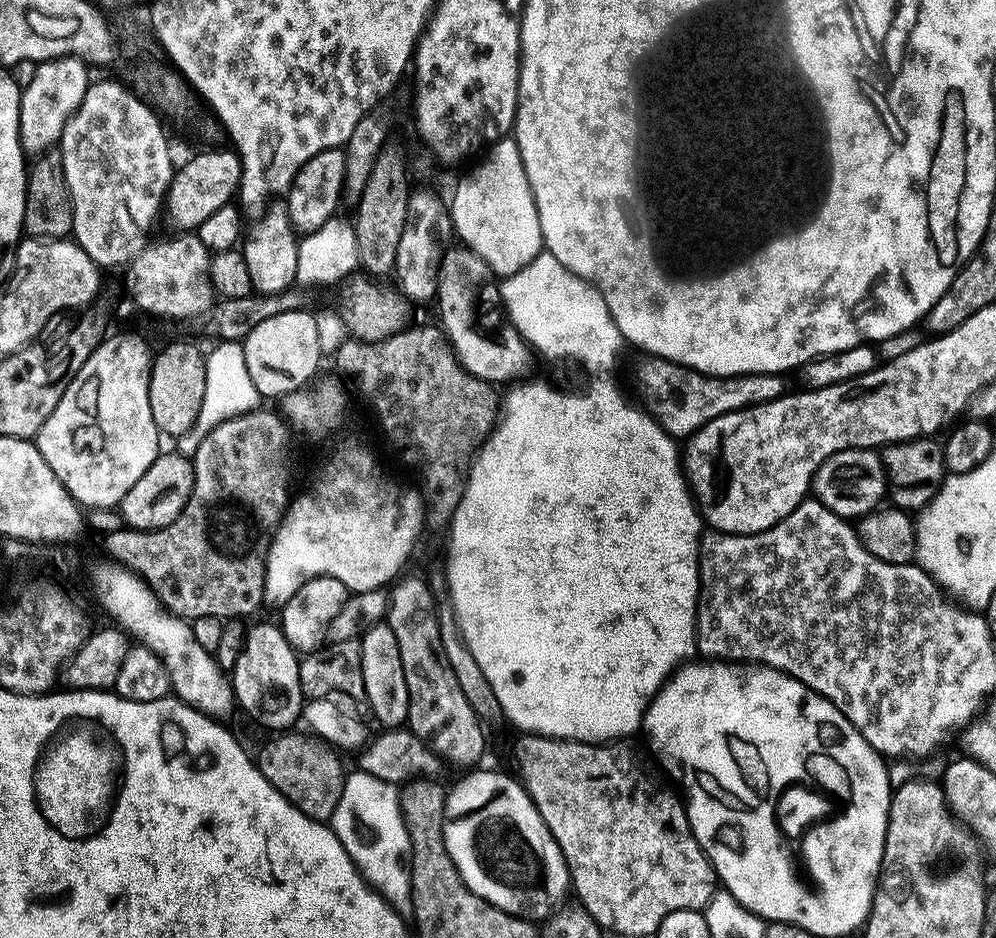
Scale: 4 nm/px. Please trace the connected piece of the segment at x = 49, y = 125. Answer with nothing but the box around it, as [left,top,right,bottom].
[20,56,90,154]

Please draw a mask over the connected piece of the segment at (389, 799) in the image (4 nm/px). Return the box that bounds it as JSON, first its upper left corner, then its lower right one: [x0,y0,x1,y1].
[330,770,412,914]

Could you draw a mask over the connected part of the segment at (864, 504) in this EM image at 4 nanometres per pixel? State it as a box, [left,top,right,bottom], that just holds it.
[811,448,889,518]

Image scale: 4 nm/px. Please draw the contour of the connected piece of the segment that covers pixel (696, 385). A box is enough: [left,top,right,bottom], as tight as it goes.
[636,356,786,438]

